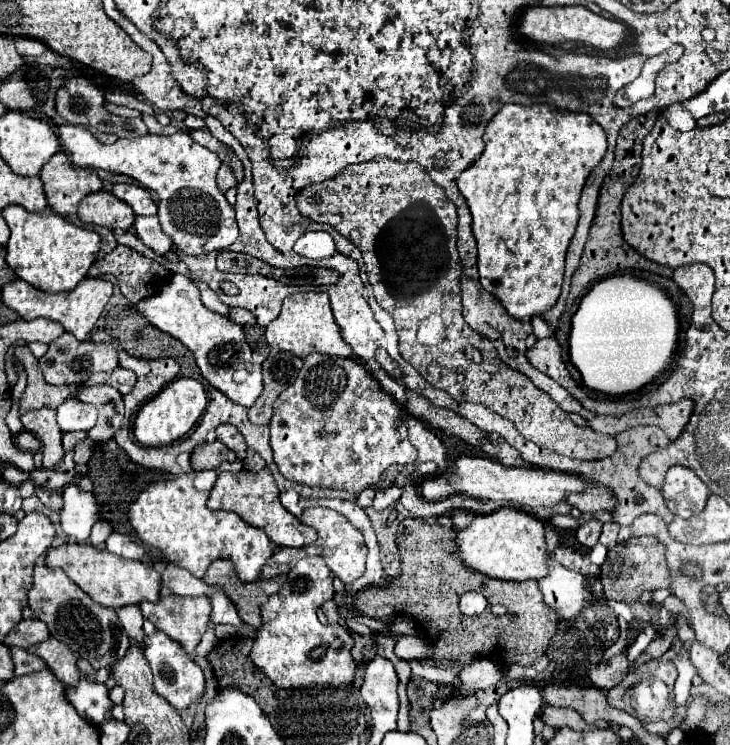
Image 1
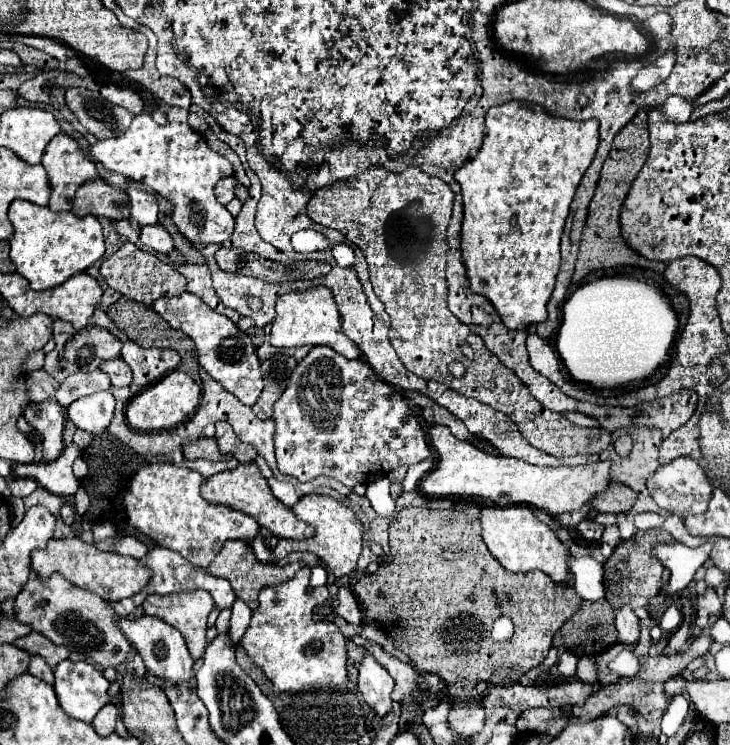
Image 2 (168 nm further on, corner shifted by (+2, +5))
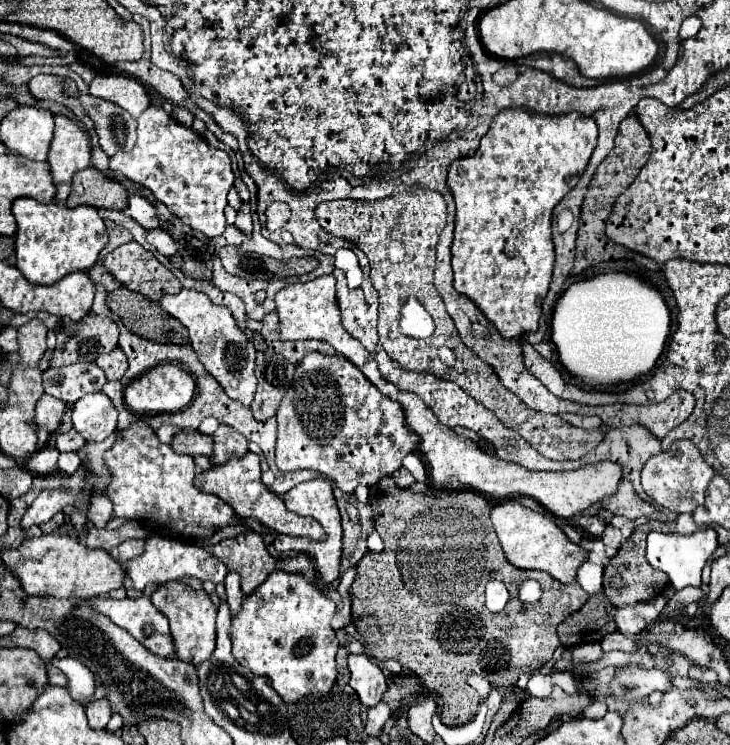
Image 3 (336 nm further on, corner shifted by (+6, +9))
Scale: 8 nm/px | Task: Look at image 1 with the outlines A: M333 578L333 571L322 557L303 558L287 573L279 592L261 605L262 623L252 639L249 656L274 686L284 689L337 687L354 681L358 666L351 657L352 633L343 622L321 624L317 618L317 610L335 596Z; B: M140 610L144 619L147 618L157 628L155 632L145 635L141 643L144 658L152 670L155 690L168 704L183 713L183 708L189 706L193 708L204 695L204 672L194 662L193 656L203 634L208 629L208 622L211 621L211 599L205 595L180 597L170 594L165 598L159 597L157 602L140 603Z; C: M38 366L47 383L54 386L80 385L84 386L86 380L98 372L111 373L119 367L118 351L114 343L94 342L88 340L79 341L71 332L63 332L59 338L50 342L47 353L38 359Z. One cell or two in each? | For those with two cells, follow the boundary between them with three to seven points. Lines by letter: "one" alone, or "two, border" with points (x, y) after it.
A: one
B: two, border (156, 630), (160, 629), (175, 639), (192, 656)
C: one

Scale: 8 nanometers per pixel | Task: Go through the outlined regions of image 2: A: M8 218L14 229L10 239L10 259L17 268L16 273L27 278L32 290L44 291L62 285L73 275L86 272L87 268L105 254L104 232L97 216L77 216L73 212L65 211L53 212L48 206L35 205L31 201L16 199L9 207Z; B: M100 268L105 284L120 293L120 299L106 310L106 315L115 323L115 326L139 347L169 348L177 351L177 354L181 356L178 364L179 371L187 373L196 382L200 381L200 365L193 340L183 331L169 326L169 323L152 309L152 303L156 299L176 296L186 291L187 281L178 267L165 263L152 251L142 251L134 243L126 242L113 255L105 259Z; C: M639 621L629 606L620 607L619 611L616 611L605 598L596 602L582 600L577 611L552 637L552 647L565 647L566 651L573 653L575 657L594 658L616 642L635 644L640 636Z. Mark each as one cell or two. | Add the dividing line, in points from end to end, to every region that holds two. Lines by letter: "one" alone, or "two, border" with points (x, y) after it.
A: one
B: two, border (120, 296), (124, 295), (127, 298), (151, 306)
C: two, border (616, 611), (614, 615), (616, 641)

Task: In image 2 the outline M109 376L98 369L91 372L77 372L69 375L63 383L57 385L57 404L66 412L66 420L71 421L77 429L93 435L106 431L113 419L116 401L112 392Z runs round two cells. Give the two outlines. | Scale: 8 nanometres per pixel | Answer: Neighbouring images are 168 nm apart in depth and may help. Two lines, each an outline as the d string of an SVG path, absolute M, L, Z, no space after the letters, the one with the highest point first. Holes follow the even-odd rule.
M98 368L91 372L77 372L69 375L63 383L57 385L54 399L58 405L66 409L70 402L76 399L110 389L112 385L109 376Z
M112 390L101 391L70 402L65 409L66 420L77 429L95 435L108 430L115 407Z

